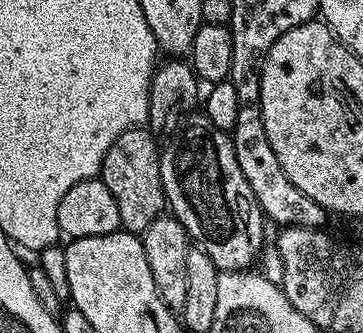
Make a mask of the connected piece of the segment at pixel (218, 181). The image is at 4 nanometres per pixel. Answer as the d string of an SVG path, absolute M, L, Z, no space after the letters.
M207 122L187 124L163 145L160 154L160 181L164 187L164 199L171 215L182 222L189 237L203 248L221 273L232 274L237 271L236 260L252 260L259 254L264 244L266 217L254 198L254 190L250 190L250 182L246 182L246 174L242 174L242 166L238 166L231 135Z

